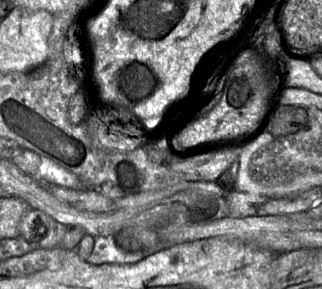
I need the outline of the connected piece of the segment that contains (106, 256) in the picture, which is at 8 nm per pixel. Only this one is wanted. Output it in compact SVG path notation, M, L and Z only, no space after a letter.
M113 236L94 237L94 247L86 262L92 265L101 264L133 264L141 261L154 251L138 251L126 253L121 250Z

